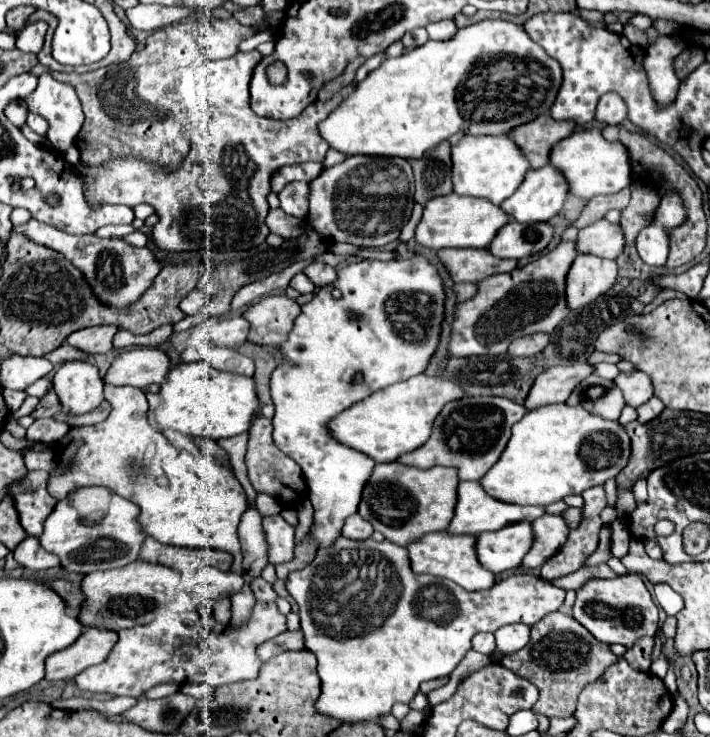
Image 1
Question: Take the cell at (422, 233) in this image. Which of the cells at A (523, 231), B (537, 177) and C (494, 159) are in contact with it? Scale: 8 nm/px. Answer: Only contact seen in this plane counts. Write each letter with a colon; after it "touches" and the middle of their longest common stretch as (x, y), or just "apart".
A: touches (497, 232)
B: touches (505, 212)
C: touches (477, 196)

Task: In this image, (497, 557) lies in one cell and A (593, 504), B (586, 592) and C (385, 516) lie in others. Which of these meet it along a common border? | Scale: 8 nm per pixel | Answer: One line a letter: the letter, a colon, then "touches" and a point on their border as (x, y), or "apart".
A: apart
B: apart
C: apart

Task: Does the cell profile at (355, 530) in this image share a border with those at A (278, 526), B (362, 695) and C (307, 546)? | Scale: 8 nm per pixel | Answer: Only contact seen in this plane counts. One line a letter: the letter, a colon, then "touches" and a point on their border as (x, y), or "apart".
A: apart
B: touches (355, 540)
C: apart

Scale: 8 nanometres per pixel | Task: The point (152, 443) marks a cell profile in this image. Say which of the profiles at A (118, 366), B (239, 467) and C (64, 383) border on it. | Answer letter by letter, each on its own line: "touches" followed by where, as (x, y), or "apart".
A: touches (125, 385)
B: touches (239, 483)
C: touches (103, 392)

